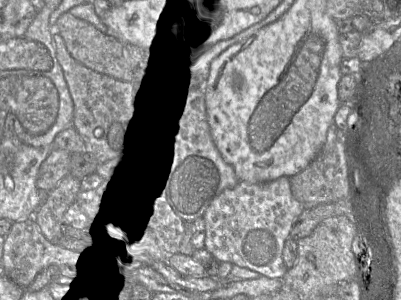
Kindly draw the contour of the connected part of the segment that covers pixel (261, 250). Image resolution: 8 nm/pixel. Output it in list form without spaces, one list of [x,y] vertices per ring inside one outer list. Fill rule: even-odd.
[[[279,177],[270,182],[253,184],[239,181],[236,186],[223,190],[215,197],[203,214],[202,218],[205,222],[204,249],[216,261],[229,262],[232,265],[248,268],[267,278],[282,279],[288,270],[282,259],[282,250],[293,225],[304,210],[293,196],[288,177]]]

